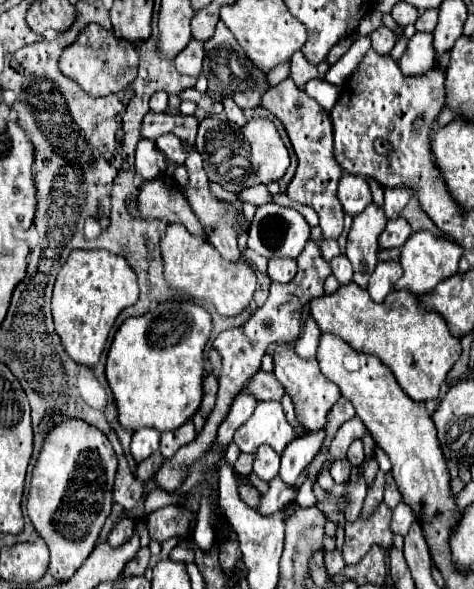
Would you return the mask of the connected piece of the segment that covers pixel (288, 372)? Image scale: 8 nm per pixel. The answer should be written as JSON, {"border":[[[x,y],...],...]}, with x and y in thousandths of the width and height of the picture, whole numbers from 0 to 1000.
{"border":[[[593,582],[580,599],[576,599],[576,613],[580,613],[580,640],[589,643],[589,650],[601,657],[605,671],[618,677],[618,688],[622,688],[622,708],[631,715],[635,725],[643,728],[681,728],[686,722],[686,708],[690,708],[690,698],[707,688],[707,681],[719,674],[715,660],[681,640],[681,633],[673,630],[673,616],[665,610],[656,613],[639,613],[622,603],[618,589],[605,586],[605,582]]]}

